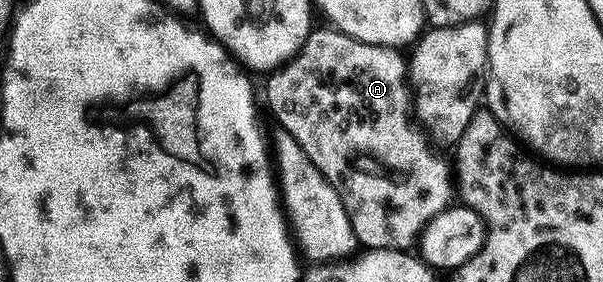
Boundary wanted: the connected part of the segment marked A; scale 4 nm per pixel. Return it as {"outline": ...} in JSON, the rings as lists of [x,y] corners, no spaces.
{"outline":[[[314,28],[303,43],[301,52],[290,59],[290,61],[286,61],[280,69],[272,70],[272,72],[264,78],[264,81],[266,80],[265,101],[269,104],[269,109],[273,112],[274,119],[277,120],[276,124],[280,126],[280,128],[286,129],[286,131],[293,136],[295,143],[299,143],[299,147],[303,147],[307,159],[311,159],[311,163],[315,163],[315,167],[319,167],[319,171],[327,179],[327,183],[331,183],[331,187],[335,187],[335,191],[339,195],[339,199],[347,211],[351,227],[357,236],[358,246],[364,247],[366,250],[377,248],[400,249],[404,251],[412,250],[414,245],[418,242],[419,236],[422,233],[422,229],[425,228],[425,225],[428,224],[430,219],[437,216],[439,212],[443,212],[450,204],[450,166],[448,169],[448,167],[445,166],[444,159],[436,157],[436,155],[433,154],[434,146],[432,144],[429,144],[429,146],[425,143],[426,138],[422,136],[411,120],[411,91],[407,86],[406,58],[404,56],[401,58],[400,55],[397,54],[400,52],[398,52],[396,48],[388,45],[363,43],[359,39],[348,37],[345,33],[340,33],[340,31],[335,28],[324,28],[325,29]]]}

